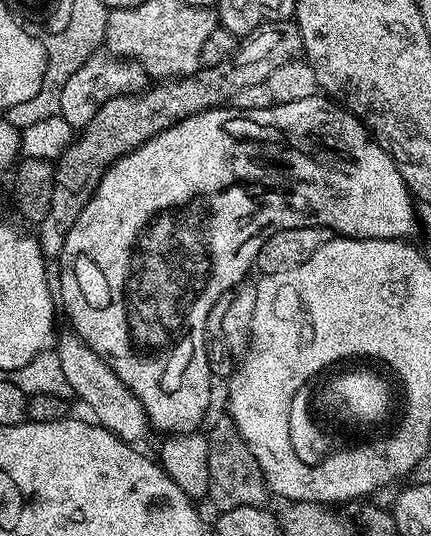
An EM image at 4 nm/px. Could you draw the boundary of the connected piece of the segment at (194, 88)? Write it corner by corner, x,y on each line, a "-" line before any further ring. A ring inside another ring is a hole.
292,20
269,22
251,33
231,58
226,62
218,62
218,66
202,66
189,76
153,83
139,94
110,98
110,102
106,102
97,110
94,118
90,118
88,125
79,129
72,145
55,161
54,194
50,198
50,210
46,210
46,218
38,221
38,239
45,258
58,258
62,254
70,226
78,222
78,214
82,214
98,182
102,182
106,170
114,161
138,150
138,146
150,142
150,138
170,130
170,126
194,114
227,105
232,96
238,94
238,90
267,84
270,74
274,74
278,66
301,55
303,46
300,30

